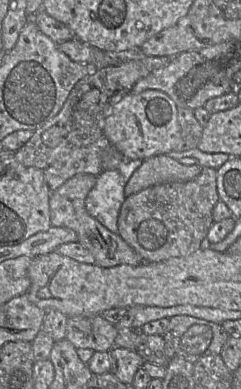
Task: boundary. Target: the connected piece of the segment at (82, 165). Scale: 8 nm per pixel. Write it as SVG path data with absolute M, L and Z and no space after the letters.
M102 135L94 143L72 149L63 153L44 172L45 179L51 191L58 189L68 179L77 174L92 174L97 176L102 172L101 160L103 151L110 141Z

